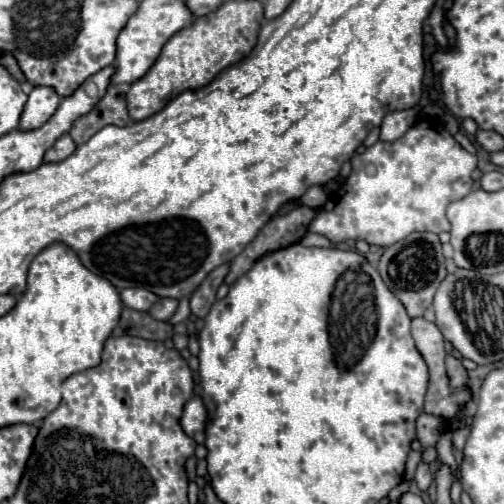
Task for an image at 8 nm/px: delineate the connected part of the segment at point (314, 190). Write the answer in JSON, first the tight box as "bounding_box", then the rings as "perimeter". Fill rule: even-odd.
{"bounding_box":[299,187,327,209],"perimeter":[[[309,187],[309,189],[299,197],[299,203],[307,205],[307,207],[313,207],[313,209],[321,207],[325,201],[327,201],[327,195],[325,195],[323,187]]]}

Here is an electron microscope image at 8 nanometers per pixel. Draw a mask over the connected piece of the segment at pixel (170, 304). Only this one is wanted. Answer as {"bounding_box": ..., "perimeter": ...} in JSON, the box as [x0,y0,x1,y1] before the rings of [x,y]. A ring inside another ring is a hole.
{"bounding_box":[149,299,177,321],"perimeter":[[[159,299],[151,309],[149,309],[149,315],[153,319],[159,319],[159,321],[169,321],[171,315],[175,313],[177,309],[177,301],[175,299]]]}

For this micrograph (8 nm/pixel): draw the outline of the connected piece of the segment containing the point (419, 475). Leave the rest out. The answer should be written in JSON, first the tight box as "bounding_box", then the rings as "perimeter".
{"bounding_box":[415,463,433,491],"perimeter":[[[419,463],[417,471],[415,471],[415,483],[417,483],[417,487],[421,491],[427,491],[429,485],[431,485],[431,481],[433,481],[433,475],[429,473],[429,465],[427,463]]]}

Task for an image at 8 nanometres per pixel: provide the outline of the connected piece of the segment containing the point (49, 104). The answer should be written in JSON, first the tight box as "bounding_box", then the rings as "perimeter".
{"bounding_box":[19,87,61,131],"perimeter":[[[33,87],[29,93],[29,99],[23,107],[21,119],[19,119],[19,129],[29,131],[41,127],[59,107],[61,97],[55,93],[51,87]]]}

